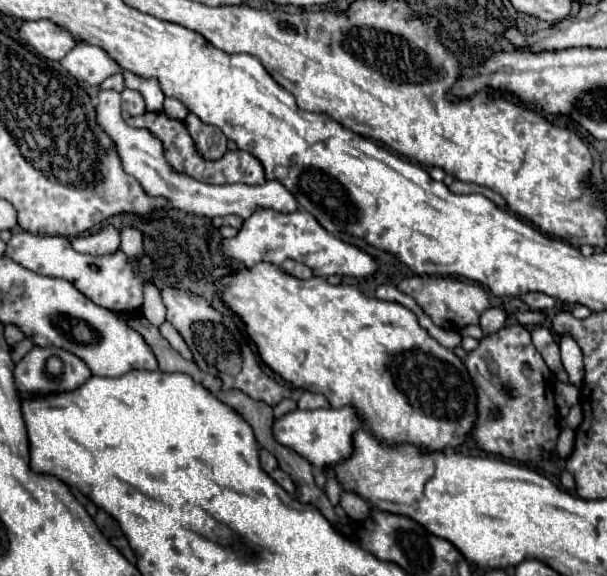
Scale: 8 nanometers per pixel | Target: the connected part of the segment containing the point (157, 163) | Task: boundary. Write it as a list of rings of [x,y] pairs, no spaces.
[[[99,90],[97,98],[99,98],[99,102],[97,102],[97,122],[99,122],[99,126],[115,142],[125,172],[135,176],[149,196],[163,196],[171,202],[173,208],[189,212],[189,214],[201,214],[201,216],[207,216],[207,218],[235,214],[235,216],[241,216],[243,220],[247,220],[259,208],[269,208],[269,210],[283,212],[283,214],[295,212],[299,208],[293,194],[289,194],[289,190],[285,190],[285,186],[281,186],[281,182],[277,182],[277,180],[269,180],[261,186],[247,186],[247,184],[213,186],[213,184],[199,182],[199,180],[195,180],[195,178],[191,178],[183,172],[173,170],[163,156],[161,142],[149,130],[137,130],[137,128],[127,126],[127,122],[121,116],[121,94],[119,92]]]

